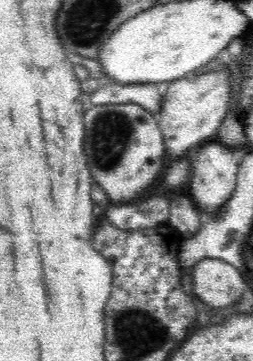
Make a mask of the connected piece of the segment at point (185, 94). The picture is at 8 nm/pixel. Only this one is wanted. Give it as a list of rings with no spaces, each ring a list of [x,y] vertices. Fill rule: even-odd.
[[[228,70],[204,72],[196,74],[192,79],[184,77],[169,83],[156,120],[166,141],[166,157],[171,160],[170,163],[185,158],[186,153],[200,141],[216,137],[218,128],[228,112],[230,93],[232,93],[232,79]]]

